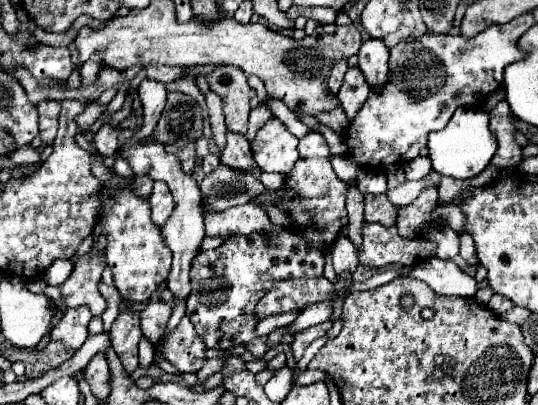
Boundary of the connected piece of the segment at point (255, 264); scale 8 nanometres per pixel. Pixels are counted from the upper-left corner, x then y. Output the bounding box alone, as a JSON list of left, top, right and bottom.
[186,230,324,358]

